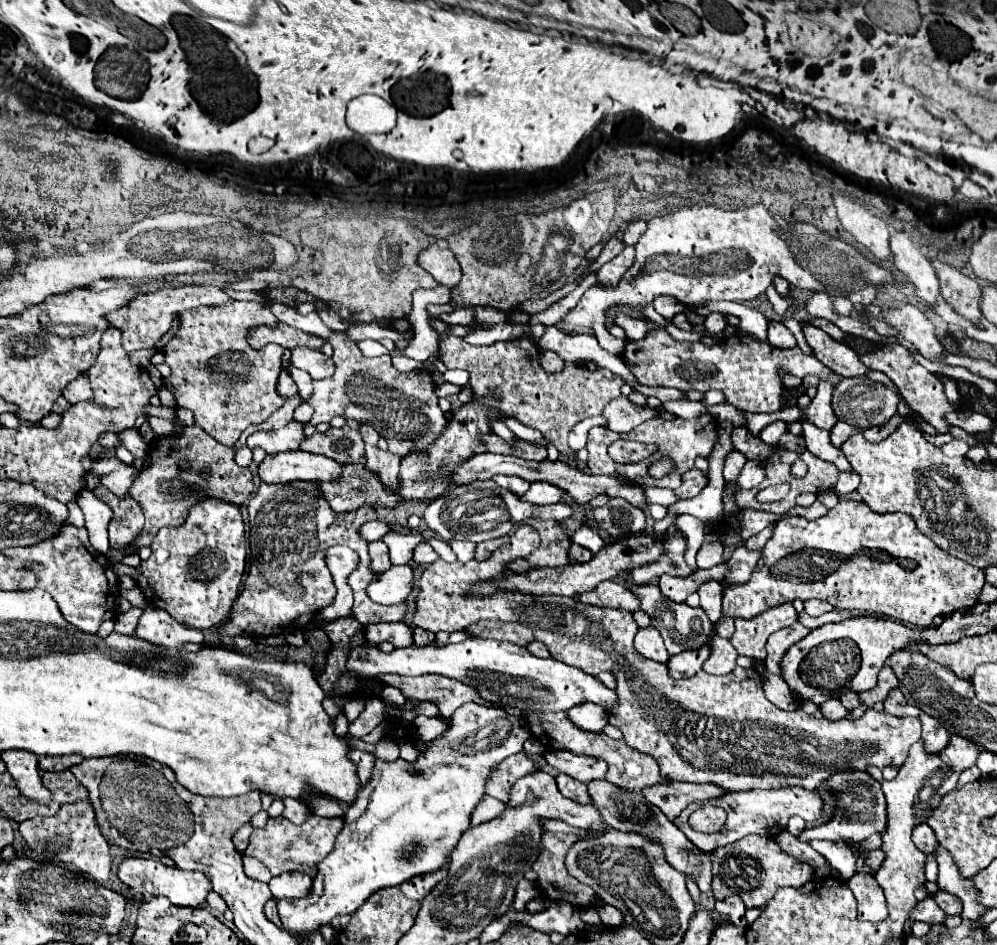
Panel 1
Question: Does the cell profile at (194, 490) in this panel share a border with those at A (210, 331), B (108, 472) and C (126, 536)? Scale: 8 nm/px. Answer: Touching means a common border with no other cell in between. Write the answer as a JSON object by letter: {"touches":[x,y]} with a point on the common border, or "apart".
{"A":{"touches":[211,436]},"B":{"touches":[133,481]},"C":{"touches":[143,518]}}

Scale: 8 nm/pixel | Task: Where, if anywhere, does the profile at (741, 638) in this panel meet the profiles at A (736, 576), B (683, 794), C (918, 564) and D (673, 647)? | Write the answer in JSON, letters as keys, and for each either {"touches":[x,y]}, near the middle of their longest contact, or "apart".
{"A":"apart","B":"apart","C":{"touches":[763,611]},"D":"apart"}

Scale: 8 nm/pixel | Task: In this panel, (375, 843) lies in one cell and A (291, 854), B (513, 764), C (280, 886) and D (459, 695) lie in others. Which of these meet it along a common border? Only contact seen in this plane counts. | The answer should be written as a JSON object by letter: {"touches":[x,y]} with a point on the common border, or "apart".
{"A":{"touches":[332,850]},"B":{"touches":[495,766]},"C":{"touches":[298,898]},"D":{"touches":[470,702]}}

